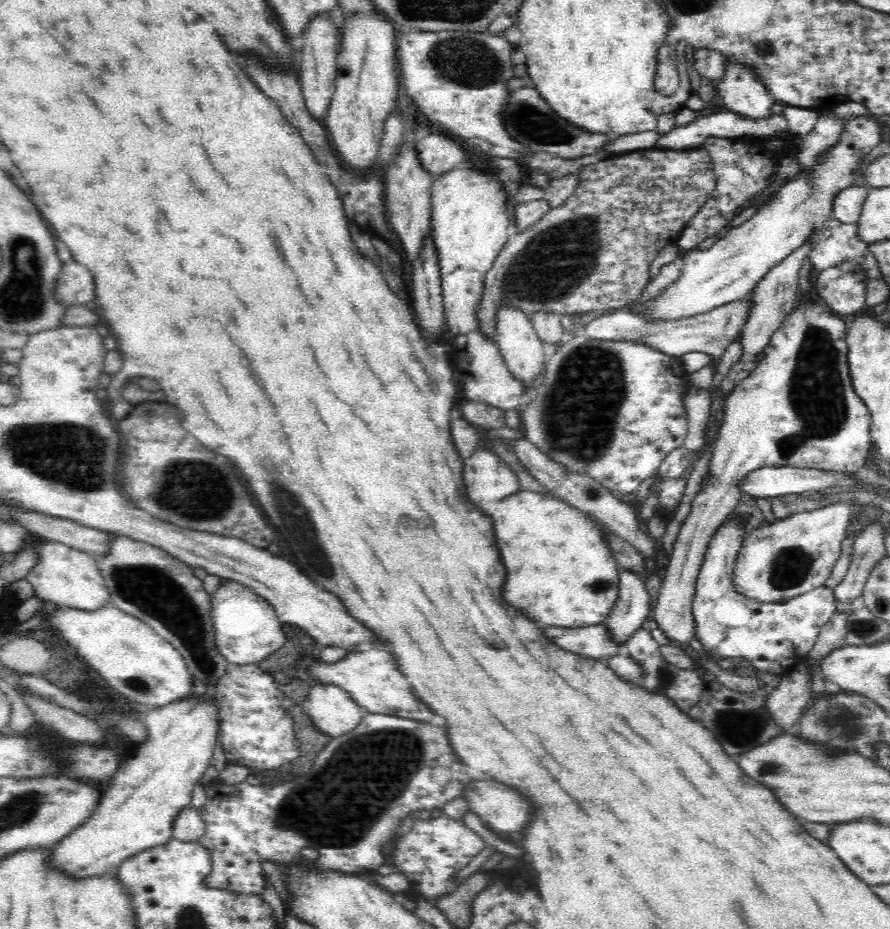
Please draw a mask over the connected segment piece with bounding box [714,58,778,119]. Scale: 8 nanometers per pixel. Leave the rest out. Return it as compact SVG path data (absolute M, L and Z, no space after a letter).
M726 58L726 74L714 86L716 97L723 100L724 110L750 119L769 119L776 99L767 94L765 84L749 66L729 62Z

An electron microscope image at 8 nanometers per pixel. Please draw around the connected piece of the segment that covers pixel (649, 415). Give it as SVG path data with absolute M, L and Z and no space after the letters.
M582 334L572 338L567 337L560 342L556 352L547 358L544 376L540 381L540 386L534 387L532 391L521 398L519 417L523 436L533 442L552 461L566 467L570 473L586 475L604 485L610 492L614 490L624 492L624 494L637 492L638 486L646 478L656 476L658 467L664 458L672 450L682 448L684 444L688 432L688 419L683 400L684 394L690 388L690 380L681 368L680 357L664 354L661 350L656 350L635 340L593 340L587 339L585 334Z

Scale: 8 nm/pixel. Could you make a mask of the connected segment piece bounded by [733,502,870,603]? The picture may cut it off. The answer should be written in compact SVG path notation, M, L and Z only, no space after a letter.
M838 502L838 504L824 506L824 508L793 514L785 519L777 519L773 523L764 523L743 540L742 548L737 554L733 568L733 585L735 589L744 597L751 598L754 601L772 603L788 601L818 587L824 587L824 582L828 580L832 567L840 558L843 534L845 534L846 528L850 526L852 518L864 514L864 507L870 506L857 506L851 502L844 502L843 504Z

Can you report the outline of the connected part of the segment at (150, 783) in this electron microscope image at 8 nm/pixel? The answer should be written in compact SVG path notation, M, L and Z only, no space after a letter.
M190 694L180 702L154 707L142 721L146 725L146 738L139 743L138 749L129 759L121 762L109 786L104 789L96 810L86 822L54 846L51 864L75 880L102 874L115 875L122 862L128 858L168 843L173 838L174 820L182 810L191 806L192 790L212 760L212 751L220 730L219 706L215 696L208 699L206 696L199 698Z

